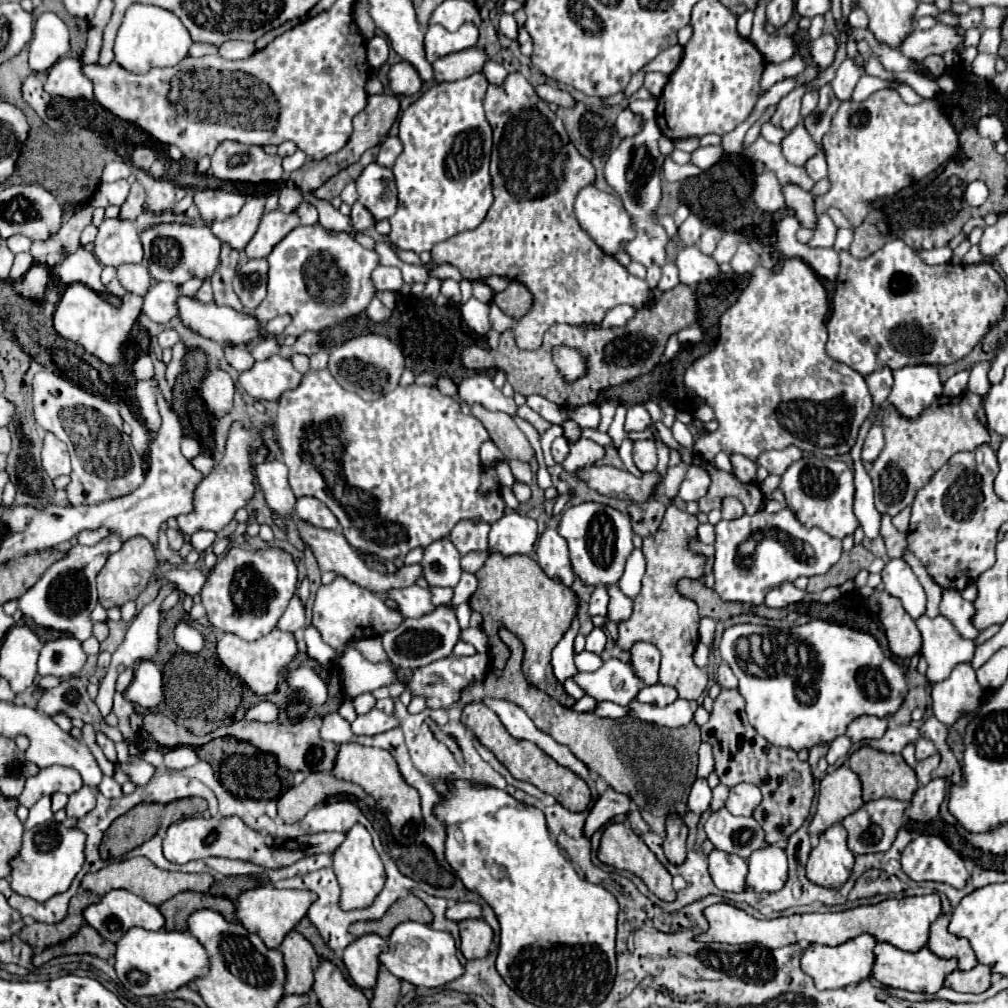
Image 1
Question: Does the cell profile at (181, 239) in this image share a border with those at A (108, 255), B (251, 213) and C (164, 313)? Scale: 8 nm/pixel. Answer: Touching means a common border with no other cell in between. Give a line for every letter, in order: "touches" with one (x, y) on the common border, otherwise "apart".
A: touches (141, 245)
B: touches (214, 234)
C: touches (167, 281)

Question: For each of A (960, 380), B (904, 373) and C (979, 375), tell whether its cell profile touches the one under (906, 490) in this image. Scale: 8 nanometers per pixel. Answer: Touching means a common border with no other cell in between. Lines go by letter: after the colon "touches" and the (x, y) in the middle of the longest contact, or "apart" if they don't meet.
A: touches (955, 396)
B: touches (920, 413)
C: touches (975, 393)

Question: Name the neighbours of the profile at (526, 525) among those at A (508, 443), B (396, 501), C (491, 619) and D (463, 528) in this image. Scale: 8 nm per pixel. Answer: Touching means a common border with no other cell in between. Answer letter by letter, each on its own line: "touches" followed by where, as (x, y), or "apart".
A: apart
B: touches (498, 517)
C: touches (510, 555)
D: touches (488, 537)

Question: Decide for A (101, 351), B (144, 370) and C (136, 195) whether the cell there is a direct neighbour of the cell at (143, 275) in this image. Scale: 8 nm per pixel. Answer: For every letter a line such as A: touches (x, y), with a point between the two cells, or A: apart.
A: touches (135, 294)
B: apart
C: apart

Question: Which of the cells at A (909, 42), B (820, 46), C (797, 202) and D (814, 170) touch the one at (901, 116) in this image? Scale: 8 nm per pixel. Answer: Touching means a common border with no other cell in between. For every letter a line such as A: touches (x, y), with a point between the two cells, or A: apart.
A: apart
B: apart
C: touches (814, 206)
D: touches (826, 163)

